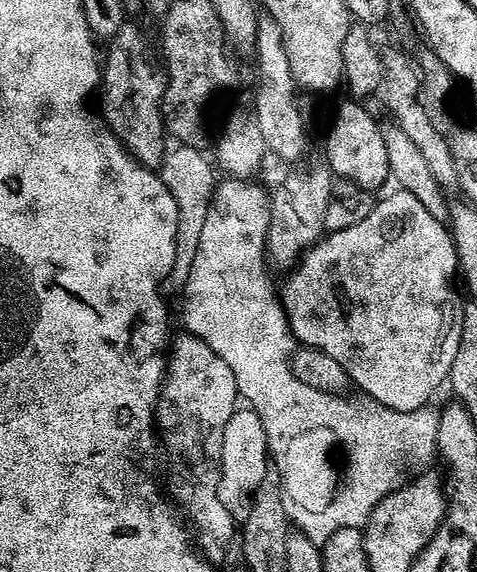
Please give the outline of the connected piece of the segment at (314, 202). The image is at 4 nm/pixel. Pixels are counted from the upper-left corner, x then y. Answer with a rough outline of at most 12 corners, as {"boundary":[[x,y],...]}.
{"boundary":[[326,166],[295,171],[270,196],[266,262],[296,266],[324,234]]}

